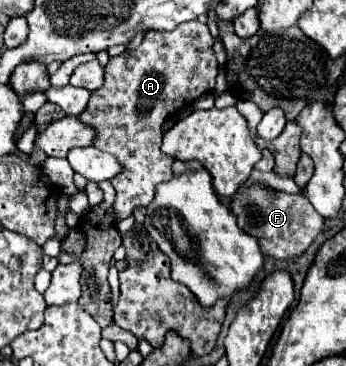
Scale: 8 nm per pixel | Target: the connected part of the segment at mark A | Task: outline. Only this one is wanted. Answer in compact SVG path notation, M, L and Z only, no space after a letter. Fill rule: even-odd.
M190 20L172 32L146 32L138 48L108 60L104 86L90 94L88 106L78 118L98 130L94 146L110 152L124 164L124 176L112 180L116 190L112 206L116 222L128 218L136 206L148 206L154 188L172 178L174 158L160 150L160 130L168 116L212 92L218 74L212 44L214 38L208 26L200 20Z

